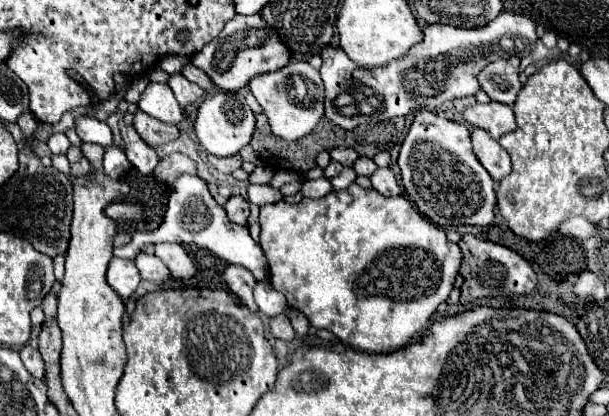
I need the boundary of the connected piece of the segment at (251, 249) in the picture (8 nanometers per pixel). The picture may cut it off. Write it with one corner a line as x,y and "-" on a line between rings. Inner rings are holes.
183,174
175,180
173,192
167,202
167,212
163,224
155,231
136,231
132,240
125,246
114,247
113,256
119,258
135,259
146,244
161,244
161,242
175,242
175,244
191,244
203,250
209,250
217,258
225,260
227,264
237,264
247,268
257,280
267,282
267,258
259,244
253,242
249,236
249,228
235,224
227,218
223,206
219,206
207,190
207,184
199,176

